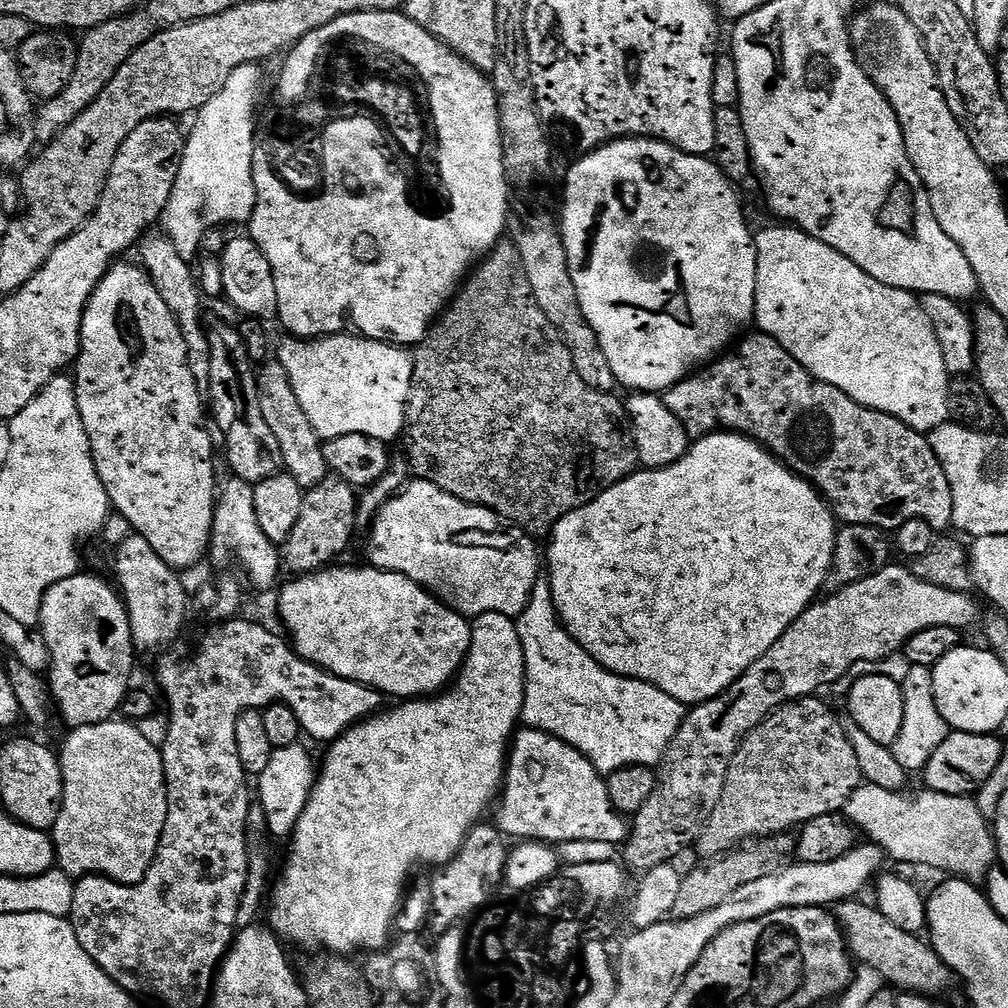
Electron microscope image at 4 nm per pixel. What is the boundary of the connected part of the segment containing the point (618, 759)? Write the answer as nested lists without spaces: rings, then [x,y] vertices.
[[[537,582],[532,591],[530,602],[526,606],[526,610],[516,620],[516,629],[518,630],[518,638],[522,642],[522,650],[524,651],[524,715],[522,720],[527,727],[533,728],[534,730],[542,730],[546,734],[550,734],[554,738],[558,738],[562,742],[574,746],[574,750],[578,750],[586,758],[590,758],[592,765],[605,774],[611,774],[623,768],[629,768],[630,766],[646,766],[647,768],[652,768],[653,766],[659,765],[660,761],[664,759],[670,742],[678,734],[678,730],[682,725],[684,725],[686,715],[685,705],[679,704],[674,698],[670,698],[670,694],[662,694],[662,690],[658,690],[658,686],[650,686],[641,680],[626,678],[625,676],[619,676],[610,670],[606,670],[593,656],[586,654],[584,647],[566,631],[564,623],[560,621],[560,615],[557,614],[556,607],[554,606],[551,583]]]

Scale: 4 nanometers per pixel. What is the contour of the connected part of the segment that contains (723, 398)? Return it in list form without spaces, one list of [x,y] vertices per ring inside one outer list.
[[[763,334],[755,335],[745,335],[735,347],[725,351],[715,362],[709,363],[691,376],[685,376],[673,388],[669,388],[667,392],[663,393],[662,398],[666,402],[666,406],[670,406],[670,410],[678,418],[678,422],[682,422],[682,426],[686,426],[689,437],[710,436],[713,432],[738,432],[742,436],[749,436],[751,440],[758,441],[777,460],[784,463],[791,472],[811,482],[813,488],[828,501],[828,505],[832,507],[832,513],[841,525],[857,524],[858,526],[874,526],[885,530],[895,530],[911,520],[925,520],[930,522],[930,526],[936,533],[947,533],[944,531],[949,531],[952,528],[952,519],[954,518],[954,494],[950,494],[950,482],[946,482],[946,470],[942,470],[942,462],[938,462],[938,454],[934,454],[927,435],[916,432],[890,414],[882,414],[878,410],[870,410],[866,406],[854,402],[854,398],[842,394],[842,390],[838,390],[838,386],[830,386],[811,376],[777,340]]]

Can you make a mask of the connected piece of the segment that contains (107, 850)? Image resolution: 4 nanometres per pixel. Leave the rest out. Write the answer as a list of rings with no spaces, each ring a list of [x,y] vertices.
[[[123,718],[74,728],[67,734],[64,745],[58,748],[62,770],[62,810],[58,822],[50,830],[59,871],[73,878],[105,876],[117,884],[142,882],[154,862],[166,826],[168,791],[163,751],[142,735],[139,726]]]

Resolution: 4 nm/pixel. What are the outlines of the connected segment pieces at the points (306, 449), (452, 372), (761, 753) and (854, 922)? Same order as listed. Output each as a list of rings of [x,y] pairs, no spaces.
[[[272,358],[257,371],[256,380],[262,417],[277,439],[287,475],[292,476],[294,482],[298,482],[298,486],[306,490],[318,486],[318,482],[322,482],[330,474],[324,457],[324,444],[314,426],[310,426],[306,410],[302,410],[302,406],[298,403],[298,398],[294,395],[294,386],[290,386],[290,376],[286,374],[279,359]]]
[[[501,242],[480,261],[478,267],[465,279],[457,291],[450,307],[437,319],[414,352],[412,362],[412,395],[408,398],[406,413],[406,440],[408,436],[408,460],[412,463],[412,476],[418,480],[429,480],[446,494],[458,498],[467,504],[477,504],[495,512],[501,520],[520,528],[533,538],[547,537],[552,527],[562,517],[586,506],[598,498],[610,486],[622,482],[627,476],[637,471],[640,459],[631,431],[626,427],[628,409],[623,399],[611,392],[600,392],[589,388],[586,382],[574,370],[574,358],[560,336],[560,331],[553,326],[550,318],[542,314],[542,306],[530,290],[526,270],[515,243]]]
[[[816,696],[791,700],[790,703],[783,704],[777,712],[771,712],[740,743],[740,748],[734,754],[730,770],[726,774],[722,798],[718,806],[714,806],[714,814],[710,814],[704,833],[696,841],[695,851],[700,851],[704,858],[715,858],[739,848],[749,840],[791,833],[809,824],[814,818],[822,818],[822,814],[843,813],[848,799],[854,794],[854,790],[860,788],[861,783],[858,757],[854,754],[854,746],[850,744],[842,720],[839,720]]]
[[[853,898],[835,905],[834,908],[834,915],[844,929],[844,939],[847,940],[848,951],[853,957],[861,965],[875,970],[877,977],[883,983],[884,980],[888,983],[885,985],[901,993],[917,992],[919,996],[943,997],[943,992],[954,981],[954,973],[931,943],[923,935],[894,926],[894,922],[890,922],[890,918],[886,918],[886,914],[882,914],[871,903],[868,905],[859,904],[860,902]]]

